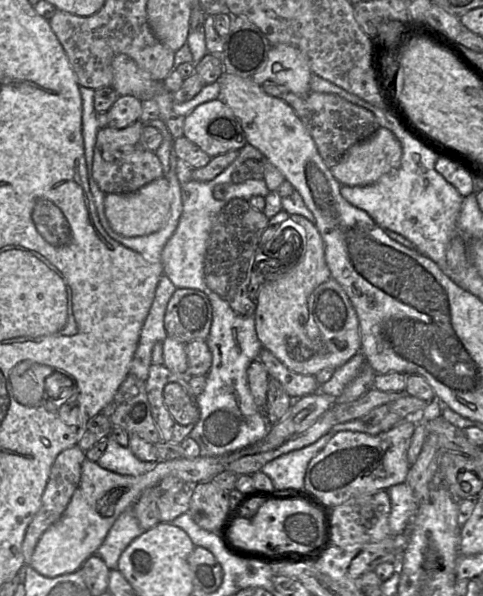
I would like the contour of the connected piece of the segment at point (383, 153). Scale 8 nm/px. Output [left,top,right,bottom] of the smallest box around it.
[331,127,402,186]

